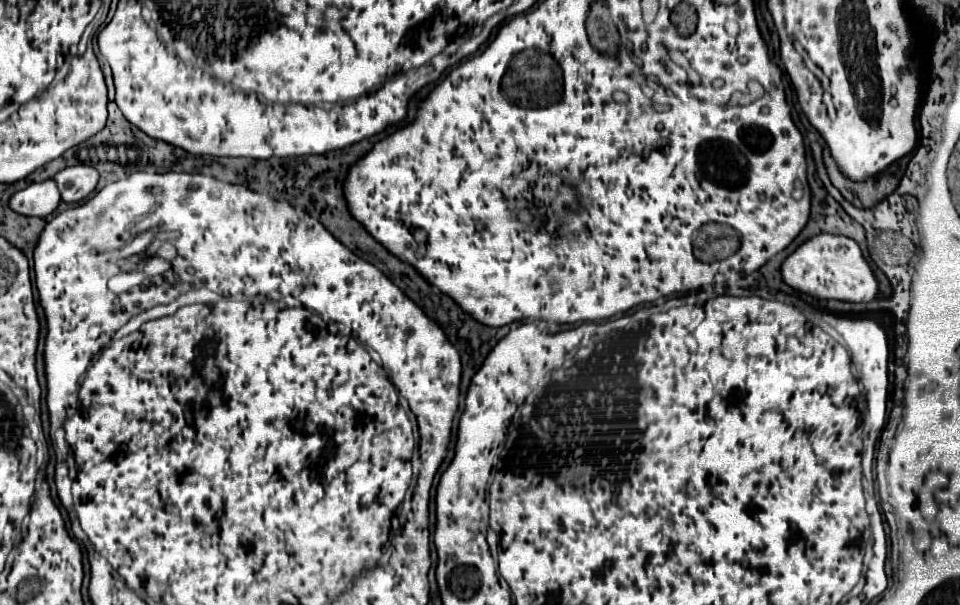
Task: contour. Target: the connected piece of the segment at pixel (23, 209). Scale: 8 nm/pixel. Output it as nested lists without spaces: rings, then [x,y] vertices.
[[[44,180],[44,182],[34,182],[24,190],[18,190],[10,198],[8,206],[24,216],[46,216],[56,210],[58,202],[60,194],[56,184],[52,180]]]

